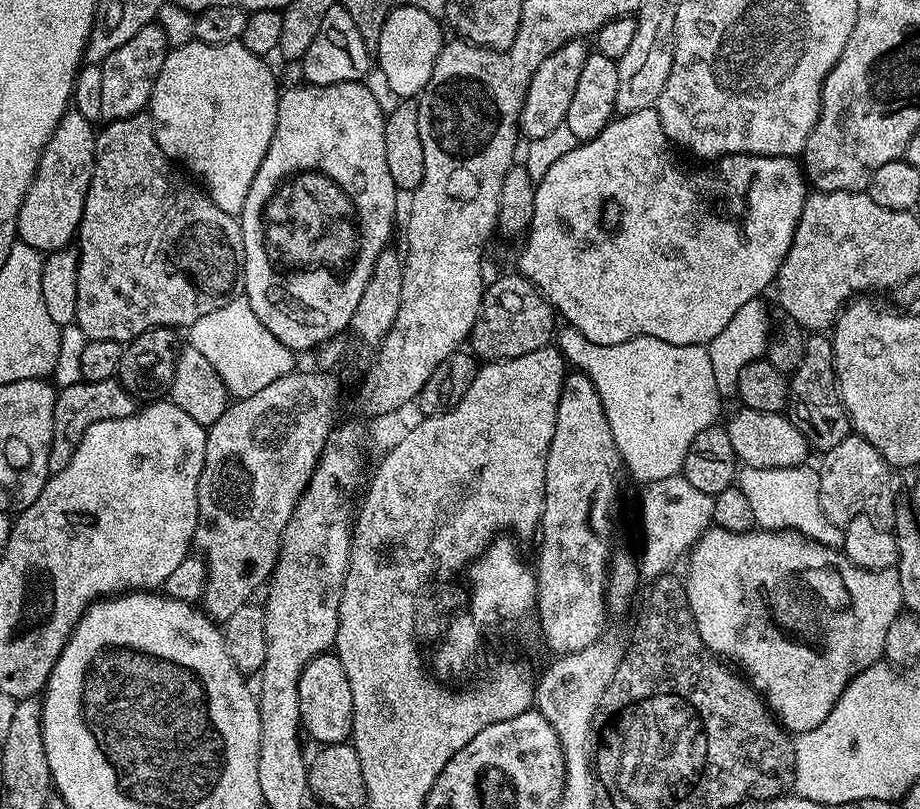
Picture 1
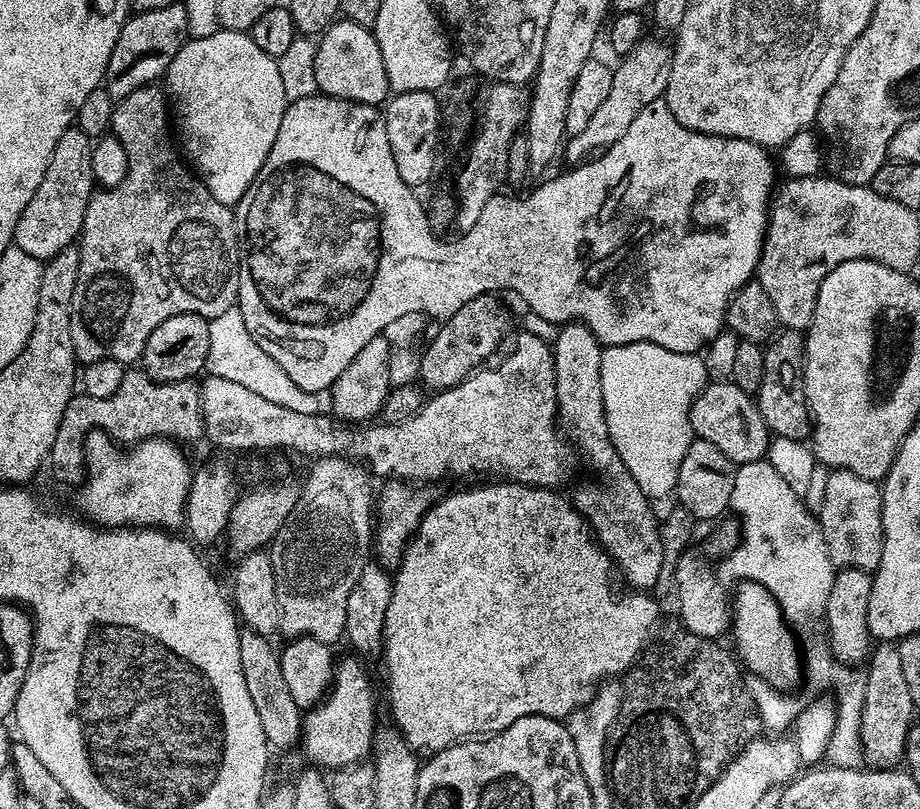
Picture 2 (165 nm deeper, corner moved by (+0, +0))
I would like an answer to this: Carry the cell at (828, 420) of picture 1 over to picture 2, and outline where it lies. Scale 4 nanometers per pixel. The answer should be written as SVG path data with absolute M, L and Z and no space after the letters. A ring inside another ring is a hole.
M784 328L764 348L766 374L762 374L762 386L754 399L773 437L807 441L812 435L812 415L804 393L804 338L803 331Z

